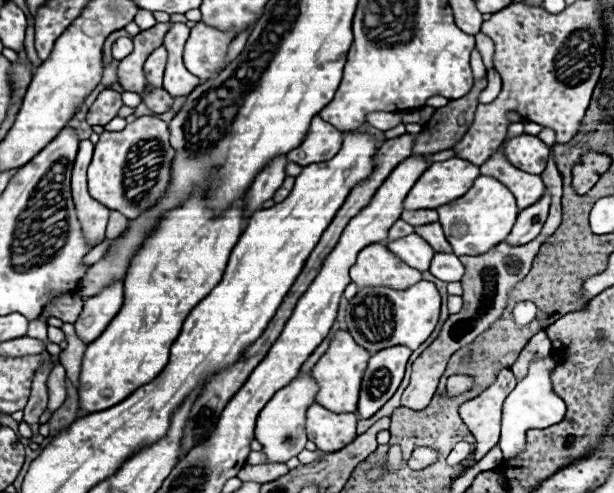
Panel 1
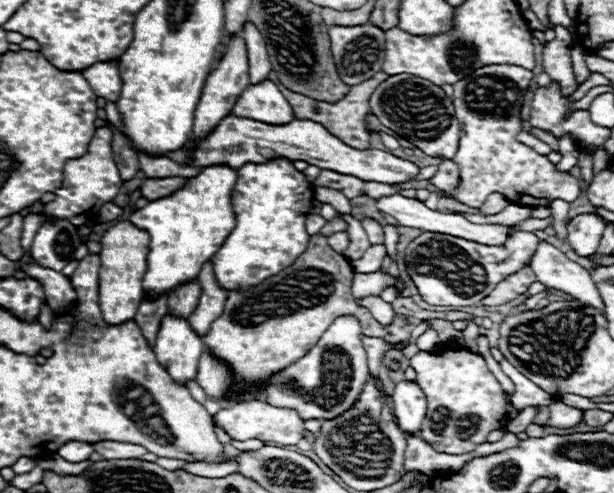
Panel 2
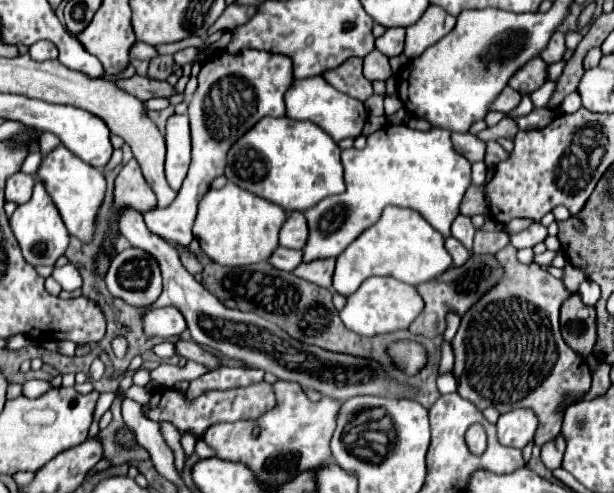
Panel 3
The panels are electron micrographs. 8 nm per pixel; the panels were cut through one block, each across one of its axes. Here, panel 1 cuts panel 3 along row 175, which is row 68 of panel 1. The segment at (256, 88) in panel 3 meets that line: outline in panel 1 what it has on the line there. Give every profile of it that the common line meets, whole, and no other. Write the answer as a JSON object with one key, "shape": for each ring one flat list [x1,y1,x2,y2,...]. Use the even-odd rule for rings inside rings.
{"shape":[[196,22,184,48,186,68,200,80,212,78,222,70,230,42,236,38,234,30,222,32,204,22]]}

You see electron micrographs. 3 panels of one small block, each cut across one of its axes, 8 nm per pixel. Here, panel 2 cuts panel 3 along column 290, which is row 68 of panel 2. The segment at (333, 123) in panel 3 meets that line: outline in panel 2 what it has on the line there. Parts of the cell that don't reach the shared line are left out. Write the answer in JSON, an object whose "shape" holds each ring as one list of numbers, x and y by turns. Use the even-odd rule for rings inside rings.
{"shape":[[120,60,96,62,90,68,82,70,82,76,92,86,96,96,102,96,110,102,118,102,120,88,122,88,122,78,120,78,118,64,120,64]]}

